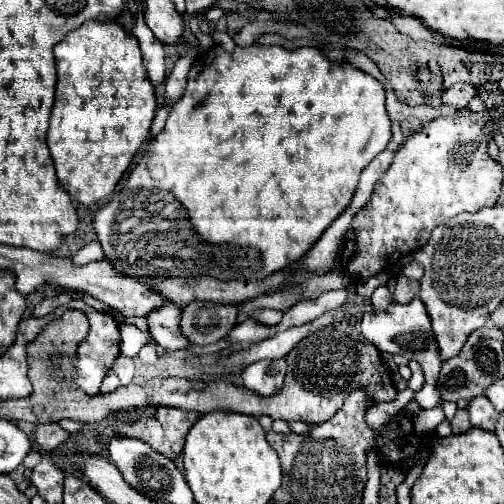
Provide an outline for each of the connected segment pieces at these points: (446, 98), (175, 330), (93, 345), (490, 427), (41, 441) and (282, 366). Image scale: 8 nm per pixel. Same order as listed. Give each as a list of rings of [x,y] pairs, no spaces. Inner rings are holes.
[[[455,83],[453,87],[449,87],[441,93],[441,103],[455,107],[455,109],[465,109],[475,95],[479,95],[479,91],[475,87],[471,87],[469,83]]]
[[[163,307],[163,311],[153,311],[147,315],[149,333],[151,337],[165,349],[187,349],[191,343],[181,335],[181,309],[175,307]]]
[[[83,299],[73,301],[73,309],[81,309],[87,319],[89,319],[89,333],[77,347],[77,357],[79,357],[79,389],[85,391],[87,395],[97,395],[103,377],[111,369],[113,361],[119,357],[119,327],[113,319],[111,313],[101,313],[89,307]]]
[[[487,397],[471,399],[467,411],[469,411],[473,427],[485,429],[485,431],[495,431],[495,423],[497,423],[499,411],[495,411],[495,407],[491,405],[491,401]]]
[[[57,423],[55,425],[37,425],[33,433],[33,441],[39,445],[43,455],[49,455],[55,447],[59,447],[67,439],[67,431],[61,429]]]
[[[263,359],[247,365],[241,371],[241,379],[247,389],[255,391],[257,395],[269,397],[283,387],[285,373],[287,373],[285,359]]]

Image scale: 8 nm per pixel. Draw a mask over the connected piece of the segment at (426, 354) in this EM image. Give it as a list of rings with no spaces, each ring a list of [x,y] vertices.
[[[413,299],[407,305],[391,303],[385,311],[365,311],[361,317],[361,333],[365,341],[369,341],[379,353],[391,353],[391,355],[403,355],[407,359],[415,359],[423,367],[425,383],[421,391],[415,393],[415,403],[419,409],[431,409],[439,403],[439,391],[437,391],[437,379],[439,379],[439,349],[435,347],[435,337],[431,335],[431,319],[427,319],[427,311],[423,307],[421,299]]]

